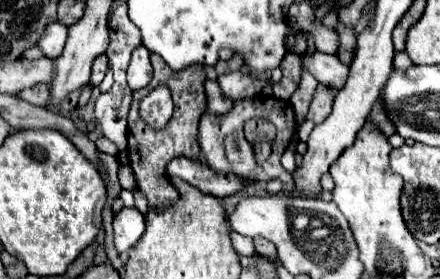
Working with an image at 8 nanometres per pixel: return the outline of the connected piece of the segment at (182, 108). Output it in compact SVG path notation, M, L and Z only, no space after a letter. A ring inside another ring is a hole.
M156 53L150 55L150 61L154 67L154 77L148 87L134 93L134 101L132 101L130 115L128 115L128 157L130 157L130 167L136 175L136 185L146 195L148 205L160 205L160 203L166 203L166 201L172 203L178 199L178 191L172 187L172 183L166 175L168 161L174 157L180 157L180 155L190 157L194 161L200 157L198 121L200 121L202 113L206 111L206 93L204 93L206 75L204 75L204 65L190 65L182 71L172 71L164 63L164 59L160 59L160 55L156 55ZM158 85L166 85L170 89L172 101L174 101L174 113L164 129L148 127L142 121L142 117L138 115L140 101L150 93L150 87L158 87Z

